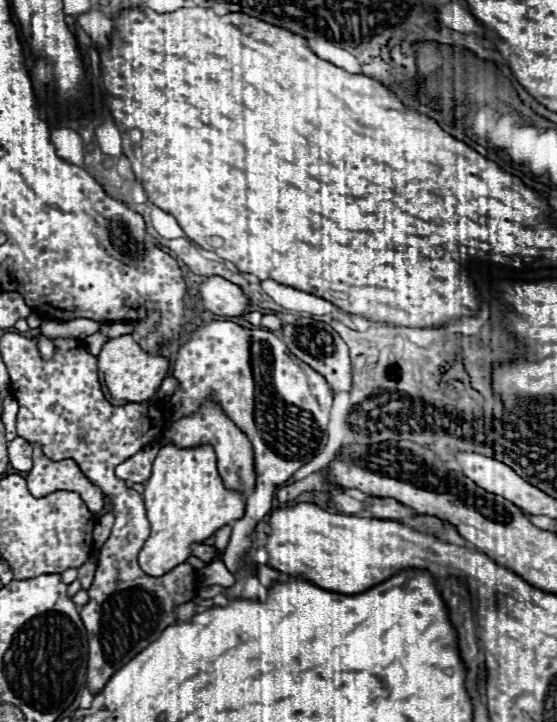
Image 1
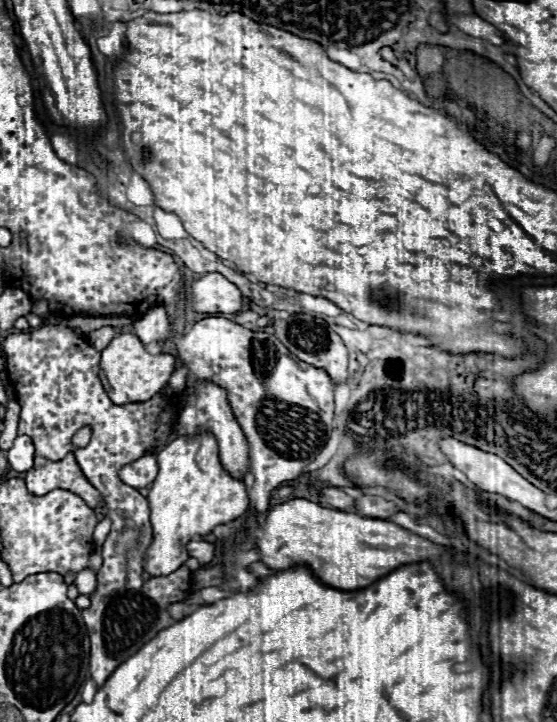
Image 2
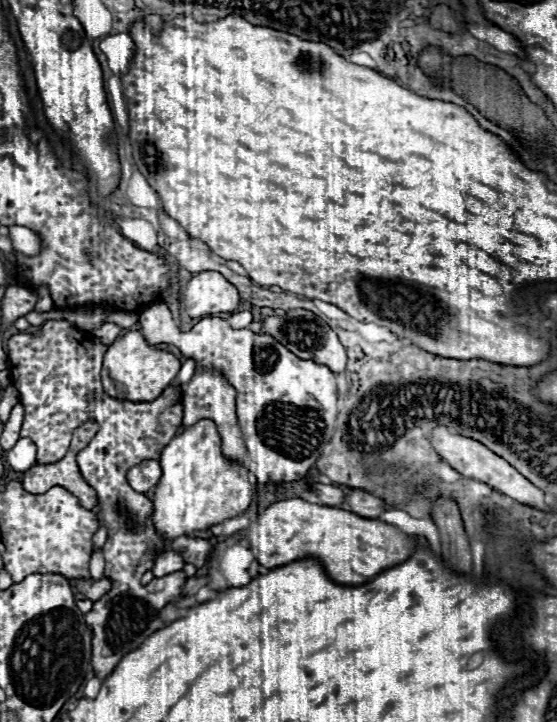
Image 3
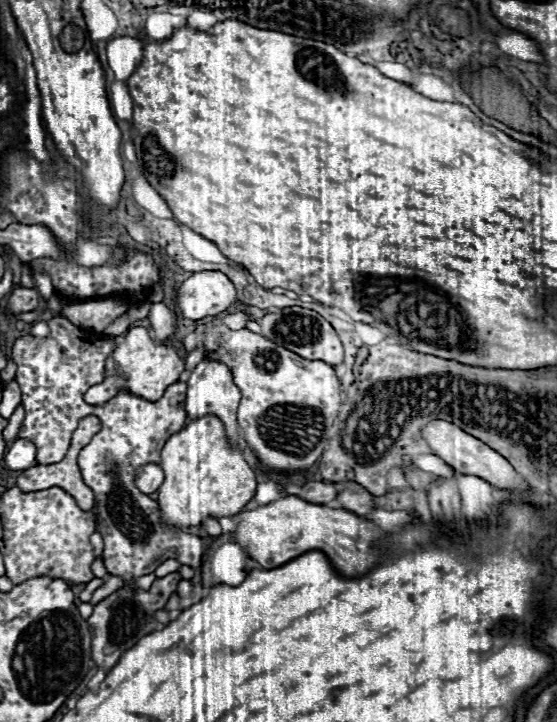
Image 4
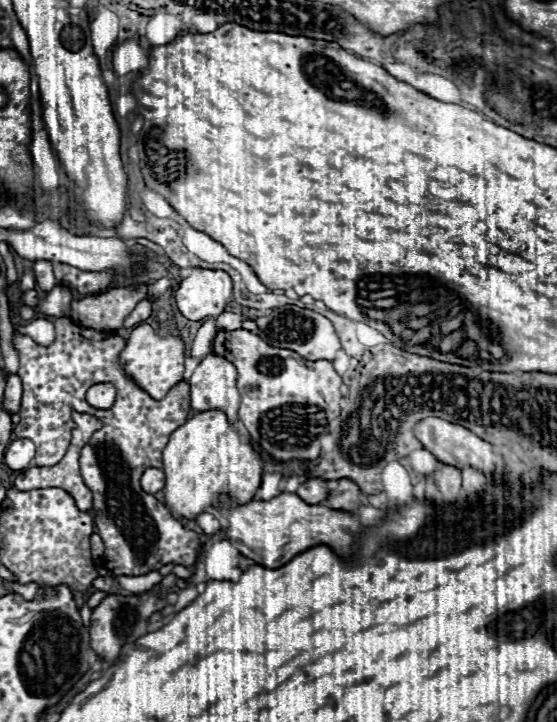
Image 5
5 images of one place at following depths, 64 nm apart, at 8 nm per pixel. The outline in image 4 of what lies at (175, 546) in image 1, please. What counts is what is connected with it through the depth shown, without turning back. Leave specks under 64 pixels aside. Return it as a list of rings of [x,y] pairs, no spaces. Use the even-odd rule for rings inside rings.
[[[206,414],[172,434],[162,448],[164,484],[158,488],[162,520],[170,526],[200,526],[206,516],[234,516],[256,494],[256,470],[244,460],[244,450],[232,446],[218,416]],[[170,558],[170,560],[166,560],[166,562],[162,562],[162,564],[160,564],[158,568],[156,568],[156,572],[154,572],[154,574],[156,574],[158,578],[160,578],[160,576],[168,576],[168,574],[172,574],[172,572],[176,572],[176,570],[178,570],[180,566],[182,566],[182,564],[180,564],[178,560],[172,560],[172,558]]]

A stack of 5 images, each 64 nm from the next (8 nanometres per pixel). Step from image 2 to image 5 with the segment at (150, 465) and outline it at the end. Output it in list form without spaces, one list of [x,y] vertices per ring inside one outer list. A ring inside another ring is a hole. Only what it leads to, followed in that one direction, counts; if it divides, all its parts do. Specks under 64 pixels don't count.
[[[148,468],[144,474],[142,474],[142,480],[140,480],[142,488],[148,492],[148,494],[156,494],[164,488],[164,470],[160,468]]]

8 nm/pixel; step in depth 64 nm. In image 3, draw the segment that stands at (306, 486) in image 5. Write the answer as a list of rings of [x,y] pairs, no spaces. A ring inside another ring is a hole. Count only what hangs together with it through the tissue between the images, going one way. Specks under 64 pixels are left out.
[[[316,484],[316,494],[324,506],[342,506],[344,492],[332,484]]]

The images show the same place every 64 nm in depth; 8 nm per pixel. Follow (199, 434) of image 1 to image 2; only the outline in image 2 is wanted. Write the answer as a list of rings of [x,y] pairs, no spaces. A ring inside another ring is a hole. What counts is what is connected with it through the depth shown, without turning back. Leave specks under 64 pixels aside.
[[[200,380],[194,384],[192,394],[188,396],[188,402],[174,426],[174,434],[176,436],[190,436],[200,428],[208,428],[216,440],[218,440],[218,448],[220,448],[220,460],[224,464],[224,468],[234,476],[234,478],[244,478],[248,474],[248,442],[242,434],[242,428],[238,426],[230,402],[228,402],[228,392],[208,380]]]

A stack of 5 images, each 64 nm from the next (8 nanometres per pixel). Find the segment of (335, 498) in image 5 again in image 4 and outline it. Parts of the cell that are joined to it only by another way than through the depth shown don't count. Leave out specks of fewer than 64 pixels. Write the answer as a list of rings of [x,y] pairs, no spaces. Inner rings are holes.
[[[340,482],[340,484],[336,484],[336,488],[338,488],[338,496],[332,502],[332,506],[344,508],[344,510],[354,512],[358,516],[364,516],[364,514],[368,514],[370,510],[376,508],[372,504],[372,494],[366,492],[360,484],[356,484],[356,482]]]

